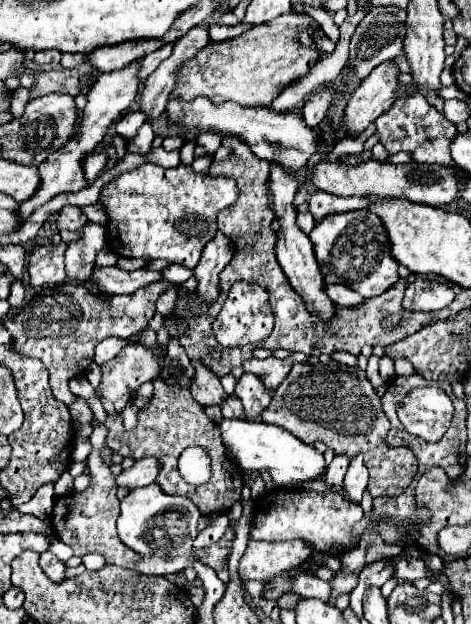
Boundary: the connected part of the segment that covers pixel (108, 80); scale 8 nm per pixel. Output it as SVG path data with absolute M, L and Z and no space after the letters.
M135 60L135 64L129 64L127 68L123 68L119 72L101 74L95 80L93 88L87 94L87 106L83 108L83 118L77 124L75 136L63 148L59 148L57 152L47 156L47 160L43 164L39 164L39 176L43 178L43 184L39 186L39 192L35 194L35 198L31 198L31 200L21 204L19 216L23 216L23 220L27 220L37 206L45 204L47 200L51 200L59 192L77 192L77 190L89 186L89 182L83 176L83 160L89 154L95 152L97 144L105 138L107 128L119 118L119 114L129 110L139 100L139 78L137 78L137 72L139 72L139 60Z

